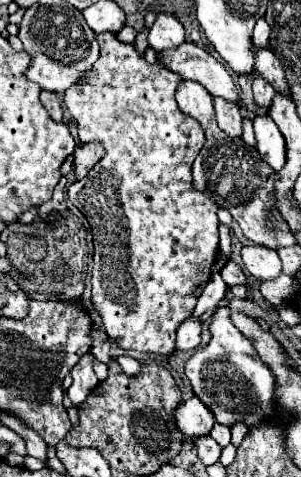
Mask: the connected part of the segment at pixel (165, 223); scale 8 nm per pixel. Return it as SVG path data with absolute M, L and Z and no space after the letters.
M99 33L97 35L97 43L101 47L101 55L95 61L95 65L87 71L87 75L83 75L83 79L79 83L73 83L65 95L63 95L63 103L69 109L71 117L77 121L77 129L79 129L79 141L85 143L101 143L105 147L105 155L103 159L77 183L73 183L67 191L71 203L87 217L91 231L93 231L93 245L95 245L95 265L93 265L93 307L97 309L97 313L103 319L103 327L107 331L107 335L111 339L117 341L119 347L123 349L135 349L135 351L149 351L149 353L161 353L161 355L171 355L175 351L175 331L177 327L191 315L199 295L203 293L205 285L211 279L211 267L215 265L217 257L219 257L219 217L217 217L217 205L207 199L203 193L197 193L193 187L193 179L191 179L191 165L195 161L195 157L199 155L203 143L205 143L205 135L203 129L199 127L199 123L195 119L191 119L189 115L185 115L183 111L179 111L177 101L175 101L175 89L177 85L183 81L181 75L169 71L163 63L155 61L155 63L147 63L145 55L141 55L135 45L127 45L121 43L115 33Z

